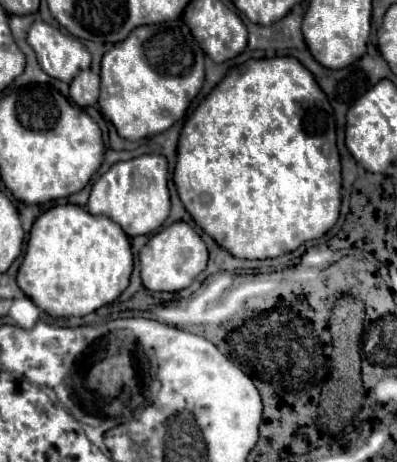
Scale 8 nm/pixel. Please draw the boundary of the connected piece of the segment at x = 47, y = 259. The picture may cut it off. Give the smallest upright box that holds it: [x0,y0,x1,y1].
[17,203,133,317]

